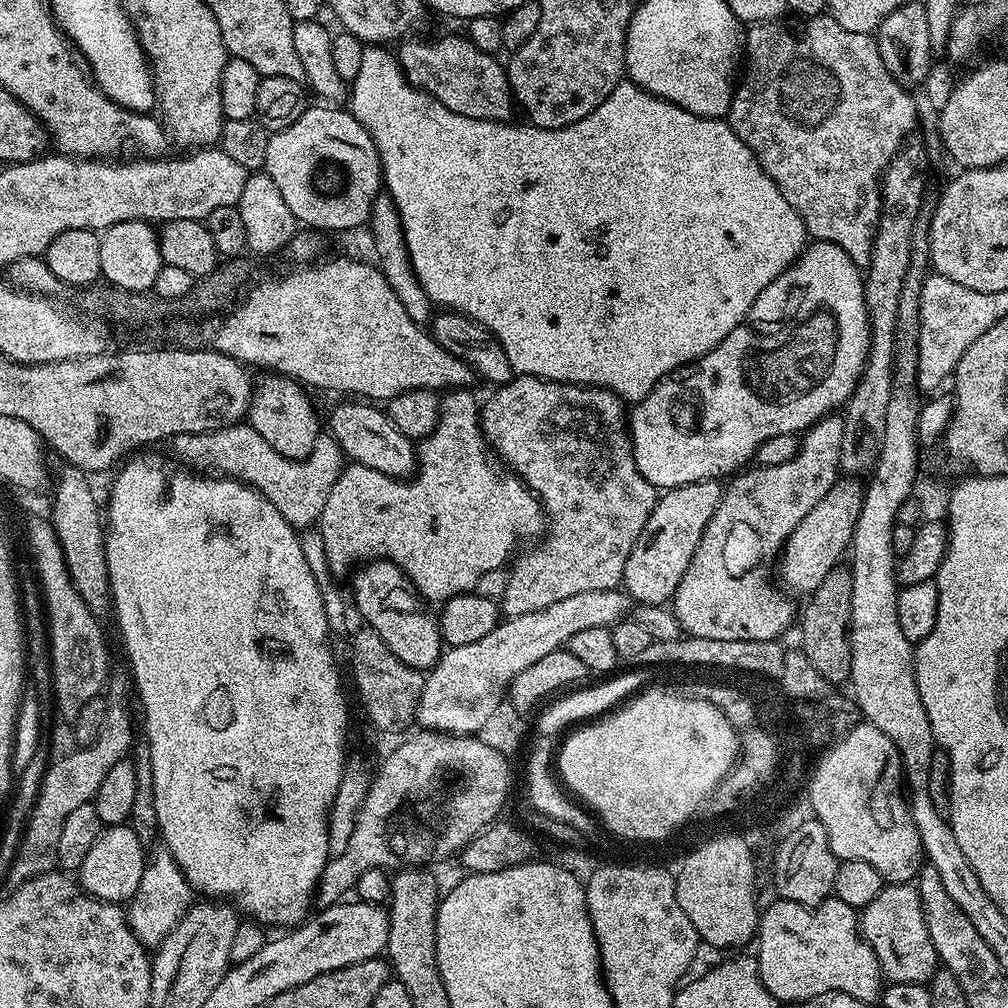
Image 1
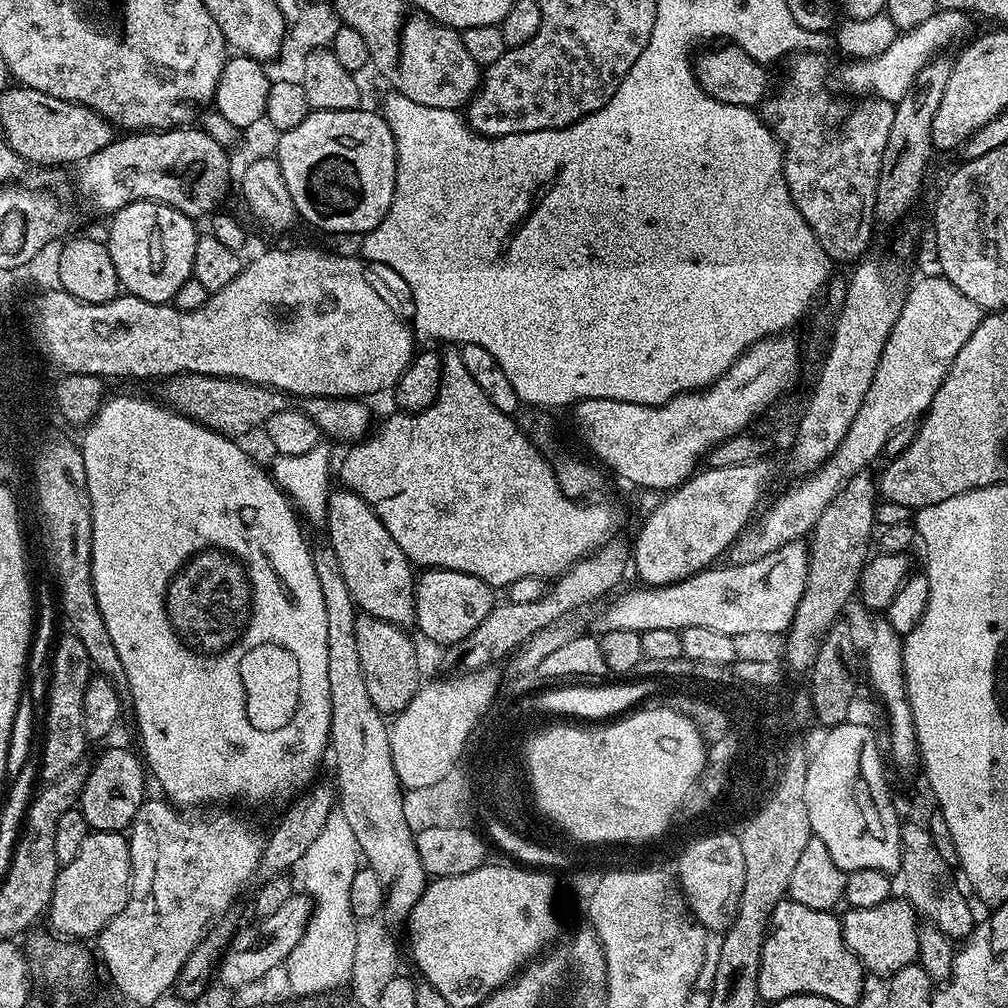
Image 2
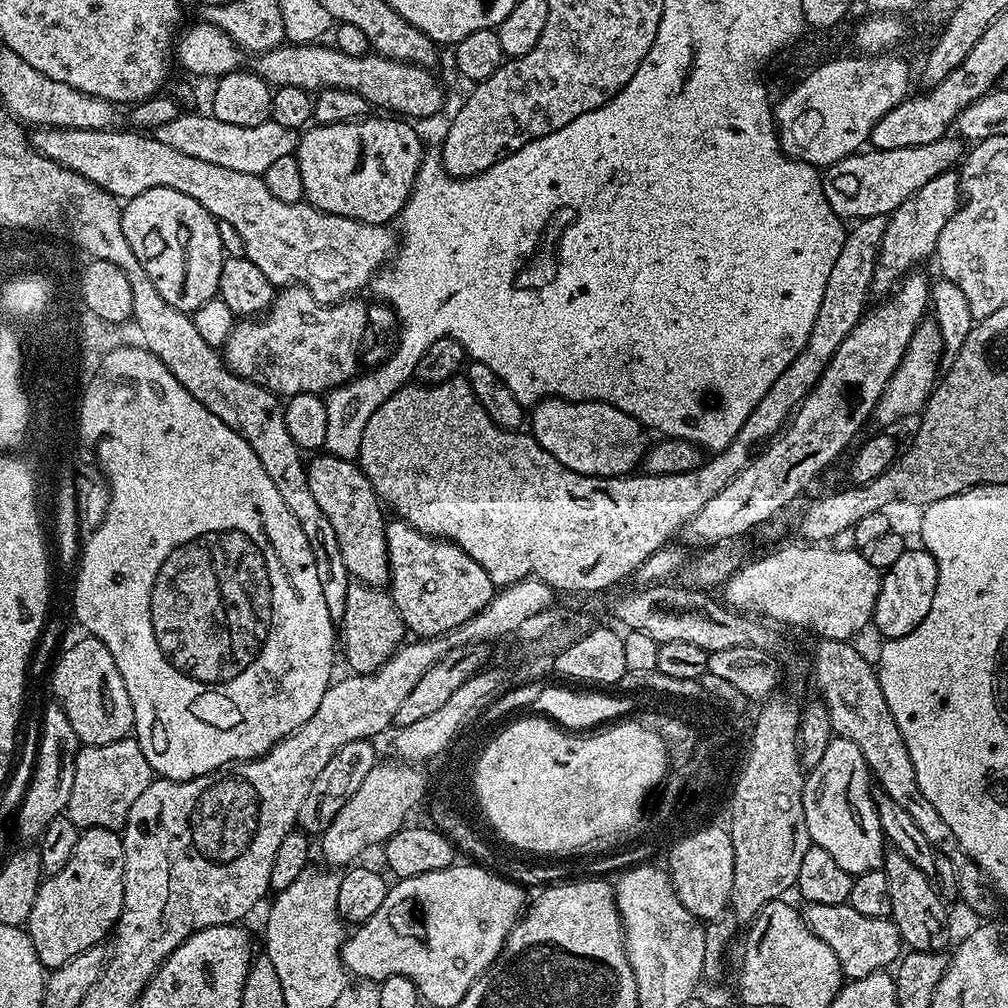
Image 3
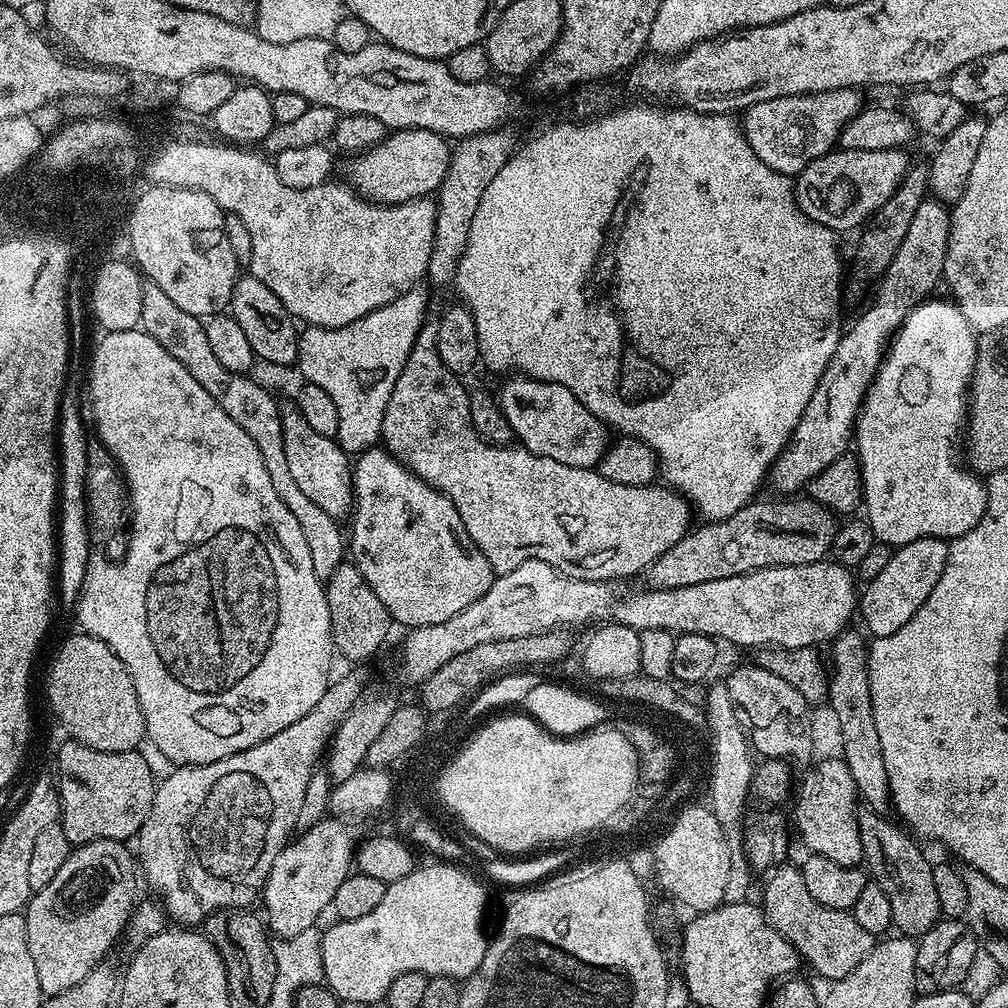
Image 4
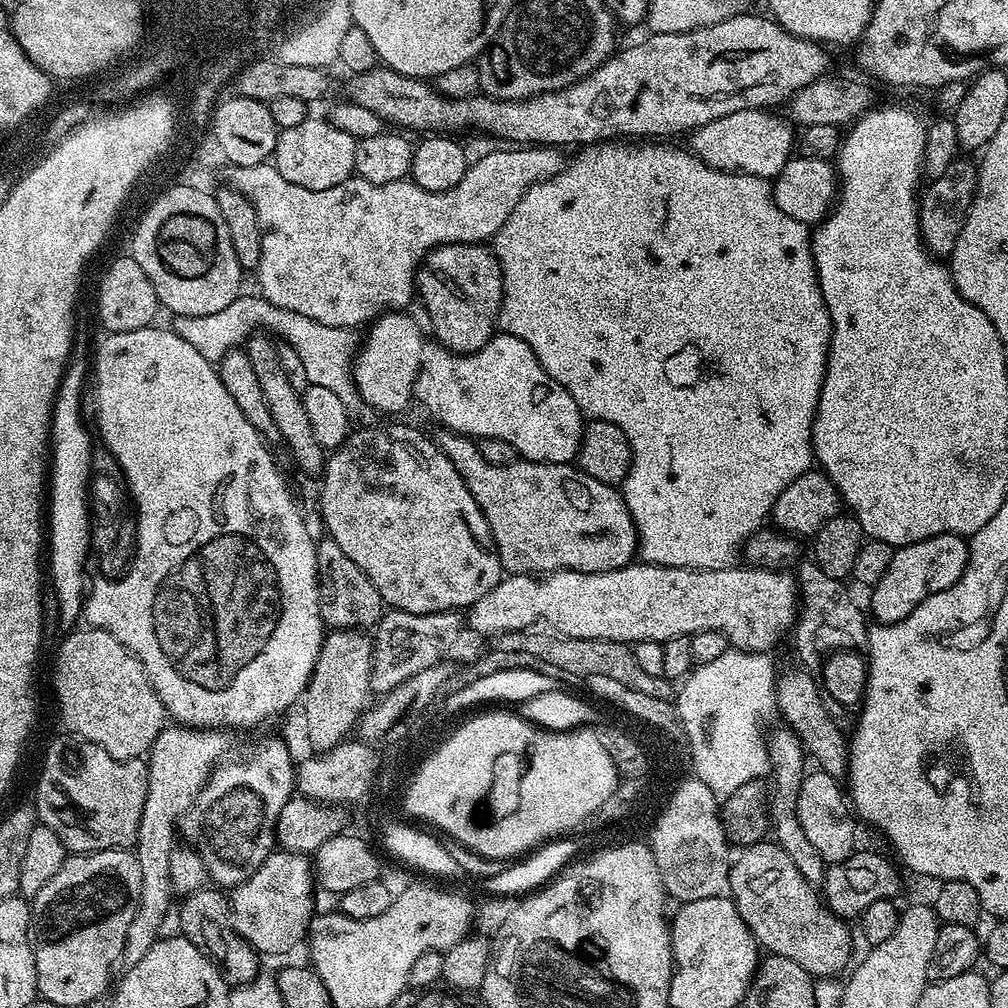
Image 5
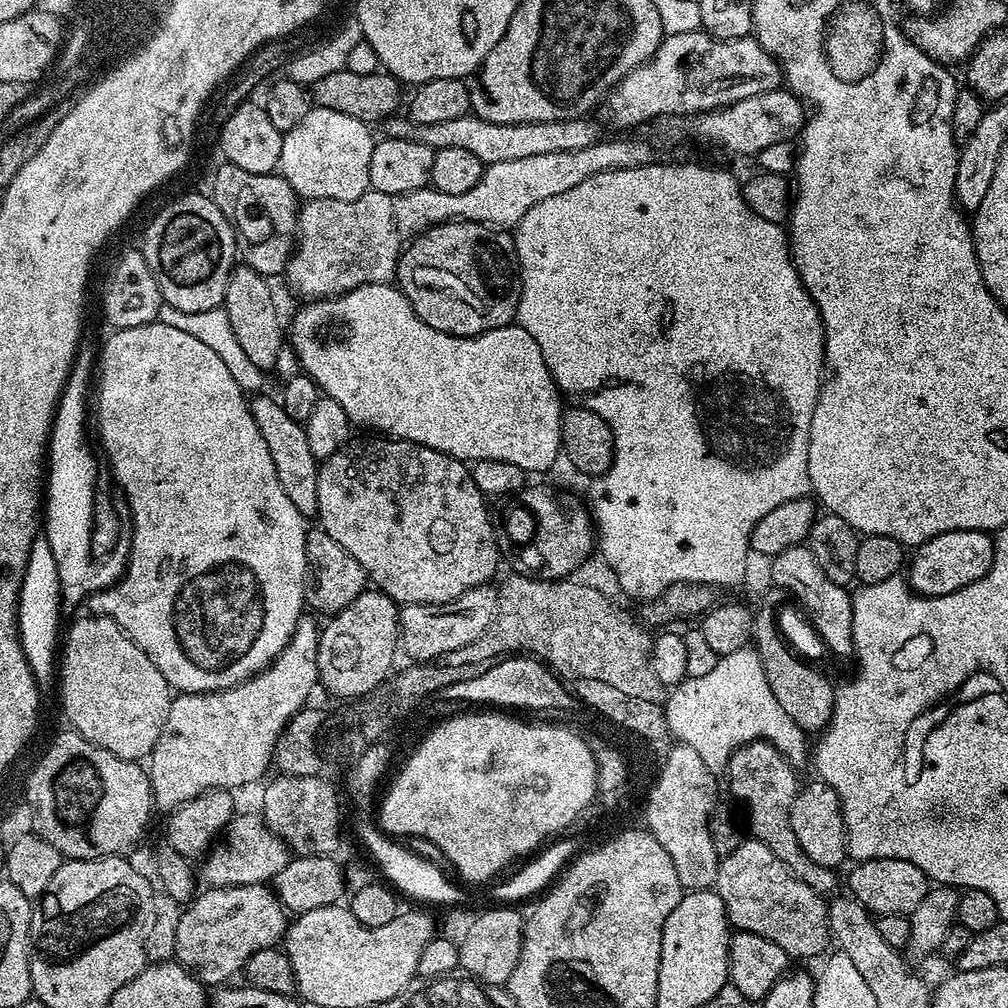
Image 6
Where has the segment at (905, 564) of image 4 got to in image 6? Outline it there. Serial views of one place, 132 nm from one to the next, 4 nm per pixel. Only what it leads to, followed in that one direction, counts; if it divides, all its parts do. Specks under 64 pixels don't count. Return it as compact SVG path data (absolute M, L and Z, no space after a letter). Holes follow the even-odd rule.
M950 530L946 534L938 534L919 545L913 556L911 553L906 564L908 586L918 596L954 594L954 590L962 590L962 586L970 586L988 573L995 549L993 537L987 532Z

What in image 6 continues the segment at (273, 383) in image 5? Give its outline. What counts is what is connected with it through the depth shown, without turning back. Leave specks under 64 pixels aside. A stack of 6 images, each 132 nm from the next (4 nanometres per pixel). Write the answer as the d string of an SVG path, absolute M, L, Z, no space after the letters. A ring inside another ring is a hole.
M247 266L233 267L226 294L224 295L224 313L230 318L230 330L238 338L239 355L245 356L256 368L272 368L280 351L286 348L286 328L280 325L280 312L276 309L276 300L272 297L269 281L262 274Z

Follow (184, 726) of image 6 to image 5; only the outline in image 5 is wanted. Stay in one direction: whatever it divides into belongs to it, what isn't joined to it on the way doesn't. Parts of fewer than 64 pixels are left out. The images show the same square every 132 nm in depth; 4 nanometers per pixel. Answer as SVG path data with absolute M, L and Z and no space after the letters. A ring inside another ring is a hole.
M166 726L146 753L148 793L134 845L138 871L142 874L142 894L138 898L138 910L134 910L134 919L127 930L121 956L125 967L136 965L161 937L160 930L174 898L170 882L170 854L178 844L178 825L186 810L190 810L196 795L204 788L213 767L225 759L228 740L224 736L227 735L220 730Z

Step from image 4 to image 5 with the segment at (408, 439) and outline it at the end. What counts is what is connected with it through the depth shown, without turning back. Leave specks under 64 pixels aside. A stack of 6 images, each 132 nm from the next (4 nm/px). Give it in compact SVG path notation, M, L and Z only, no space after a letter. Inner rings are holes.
M441 431L438 443L454 462L462 482L474 496L490 526L496 543L501 569L513 576L535 576L549 572L609 572L633 563L638 552L636 527L630 518L623 495L613 485L603 484L586 474L575 463L539 464L536 460L517 458L506 466L486 462L476 440L456 432Z

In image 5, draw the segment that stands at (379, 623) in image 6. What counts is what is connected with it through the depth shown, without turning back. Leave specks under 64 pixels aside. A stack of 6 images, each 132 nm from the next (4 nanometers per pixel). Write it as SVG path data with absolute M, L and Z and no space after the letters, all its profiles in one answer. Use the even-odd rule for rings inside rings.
M337 628L325 635L308 689L302 697L304 728L313 753L329 752L349 739L351 732L348 731L351 728L353 731L369 703L372 641L371 635L355 628Z

